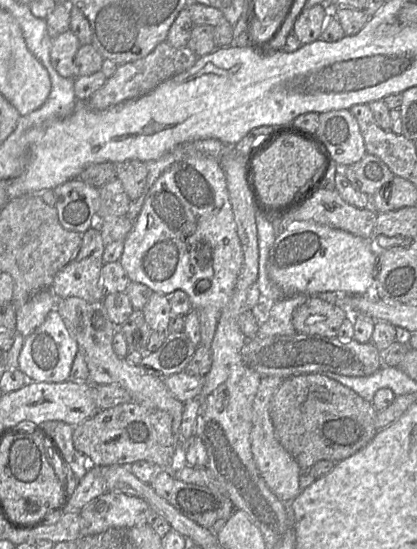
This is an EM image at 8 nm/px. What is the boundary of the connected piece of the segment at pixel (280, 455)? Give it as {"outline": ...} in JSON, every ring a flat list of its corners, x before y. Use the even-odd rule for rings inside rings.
{"outline":[[276,376,262,377,260,380,253,401,251,451,256,467,267,487,281,502,285,503,293,500,300,493,299,477,301,468,277,440,270,417,271,399,283,380,283,378]]}

